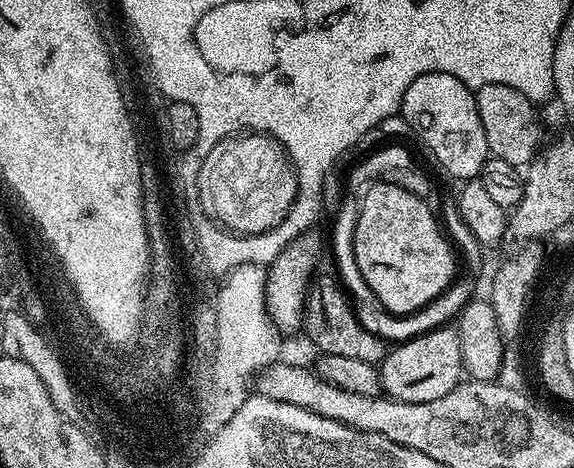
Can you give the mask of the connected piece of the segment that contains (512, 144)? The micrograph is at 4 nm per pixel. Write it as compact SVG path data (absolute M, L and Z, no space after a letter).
M490 83L475 90L478 119L482 119L482 131L486 131L486 143L491 156L506 159L506 163L517 167L527 167L536 160L541 148L540 117L536 114L537 106L522 91L514 91L514 87L506 87L502 83Z

